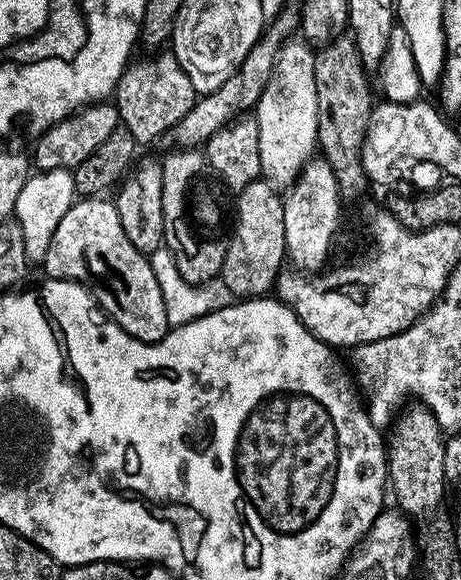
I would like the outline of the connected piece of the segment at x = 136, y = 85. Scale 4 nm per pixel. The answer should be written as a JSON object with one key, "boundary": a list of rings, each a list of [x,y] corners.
{"boundary":[[[161,51],[149,55],[146,61],[136,61],[126,65],[125,74],[117,80],[115,104],[123,128],[131,131],[136,141],[145,143],[156,137],[157,140],[164,138],[170,129],[176,127],[179,119],[191,111],[199,94],[172,51]]]}

